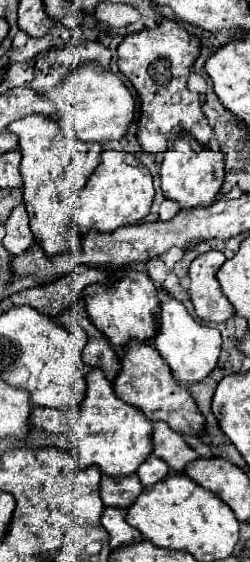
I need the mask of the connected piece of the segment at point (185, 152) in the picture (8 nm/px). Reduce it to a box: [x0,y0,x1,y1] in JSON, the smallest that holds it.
[160,134,224,208]

